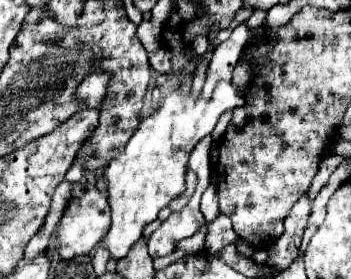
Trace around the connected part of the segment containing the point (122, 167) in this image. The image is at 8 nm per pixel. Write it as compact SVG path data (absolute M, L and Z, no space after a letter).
M218 81L212 99L204 99L202 95L184 95L180 85L176 85L166 89L160 107L140 121L140 127L134 131L124 151L104 169L108 181L108 203L112 207L112 225L100 245L106 247L114 259L124 257L136 239L142 237L144 225L154 221L158 211L184 191L184 173L190 149L202 137L212 133L224 111L244 105L244 93L246 89L238 89L232 81Z

